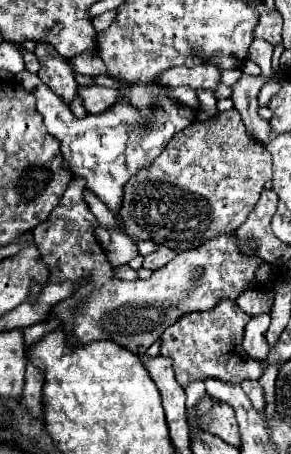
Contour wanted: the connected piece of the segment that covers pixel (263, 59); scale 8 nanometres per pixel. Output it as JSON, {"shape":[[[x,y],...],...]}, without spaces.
{"shape":[[[254,39],[249,48],[247,58],[260,66],[263,79],[269,79],[273,75],[271,66],[273,50],[274,46],[262,39]]]}

